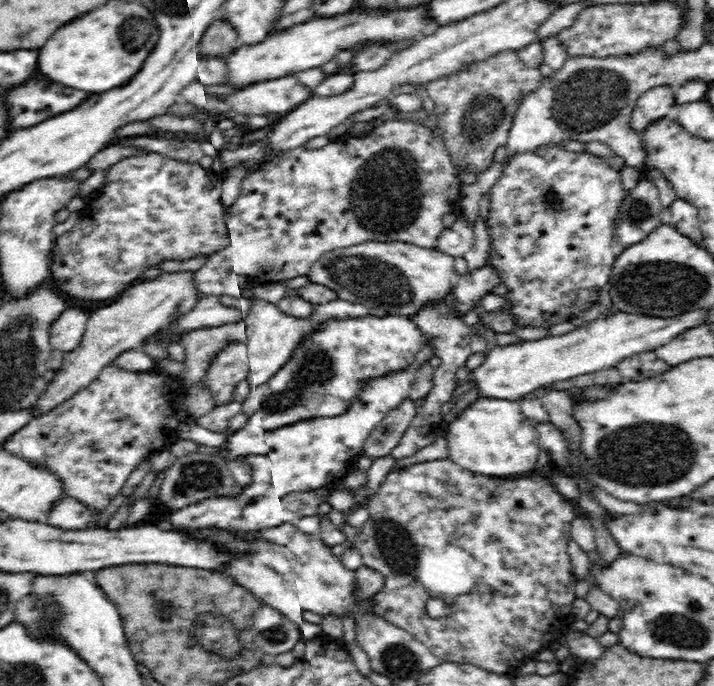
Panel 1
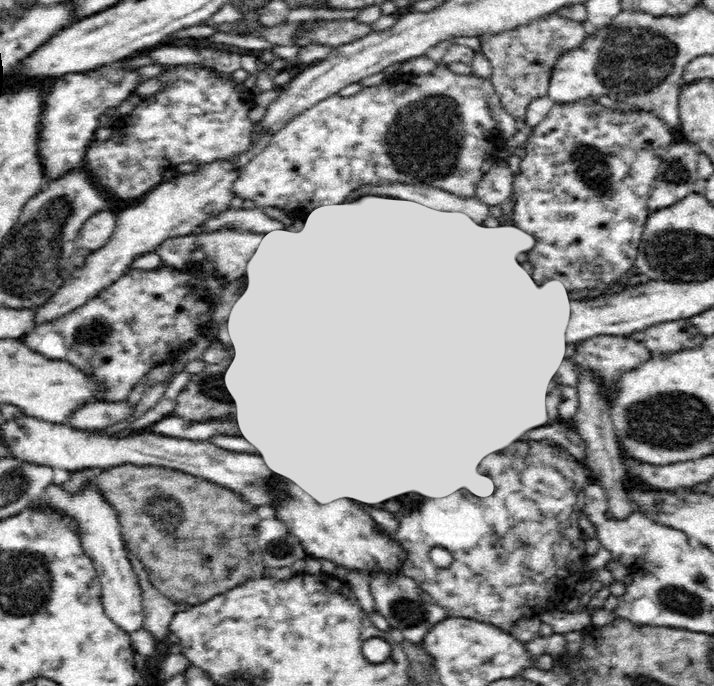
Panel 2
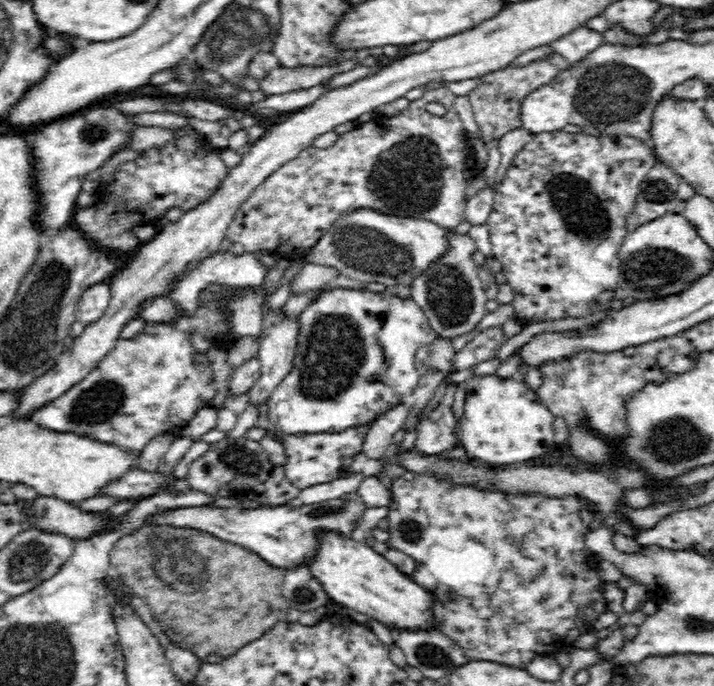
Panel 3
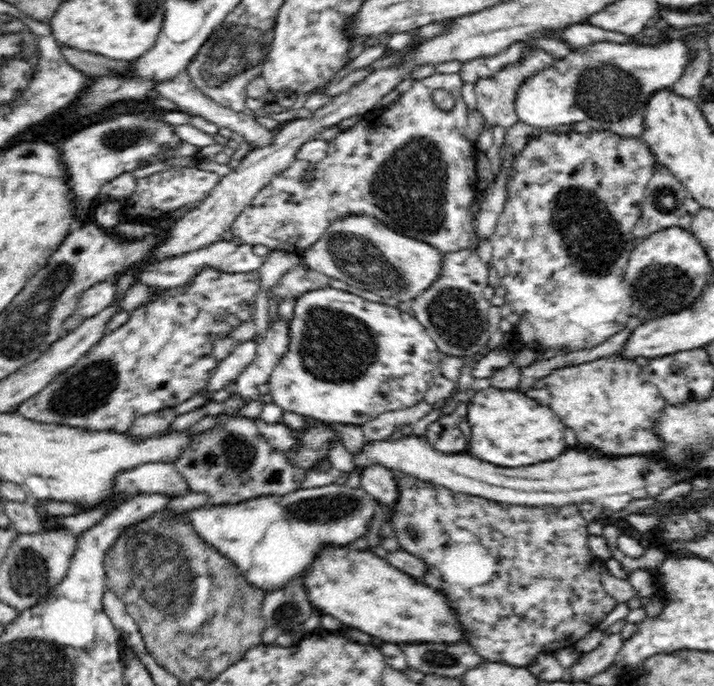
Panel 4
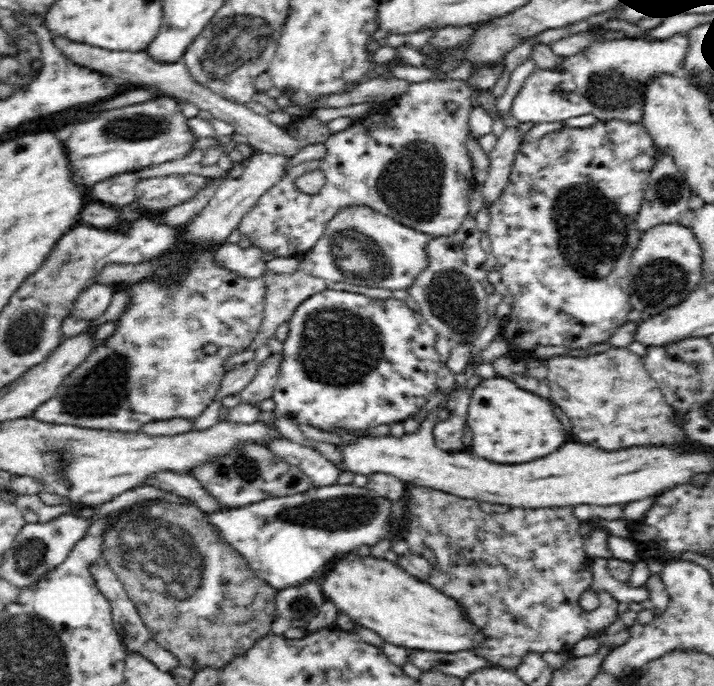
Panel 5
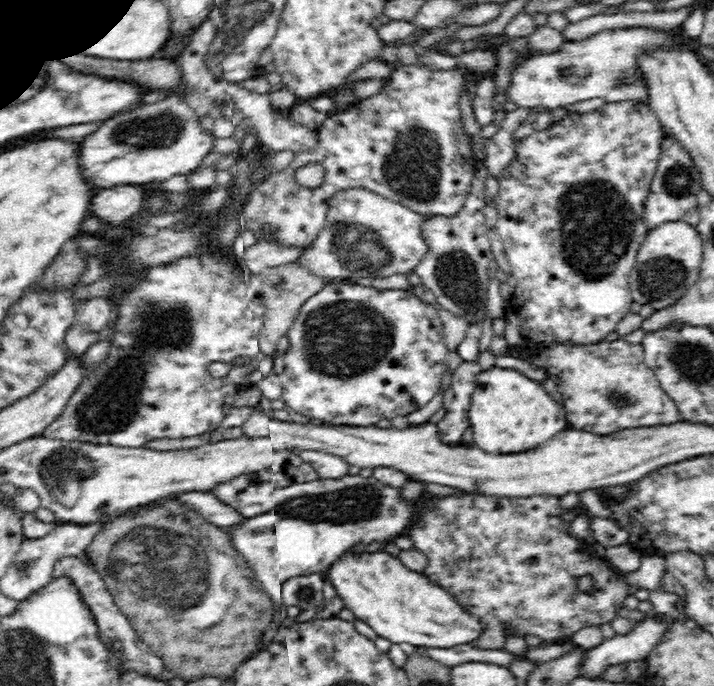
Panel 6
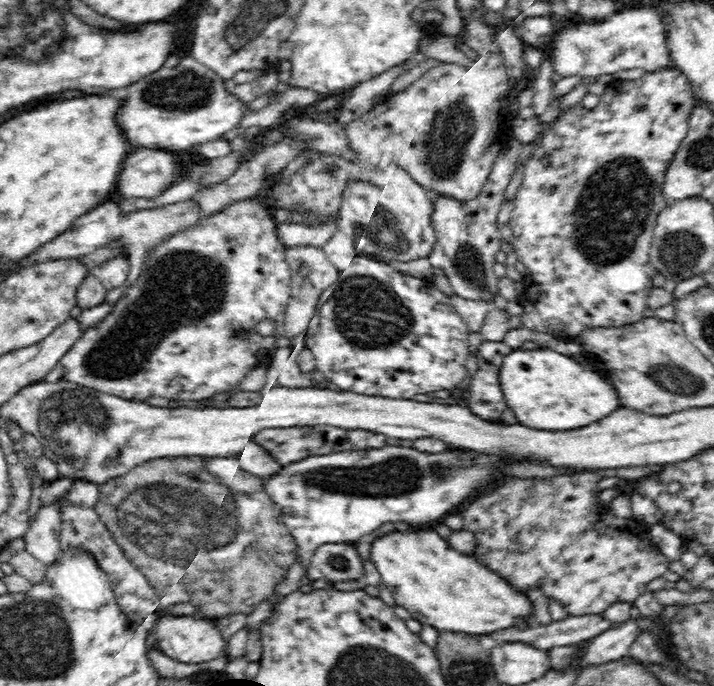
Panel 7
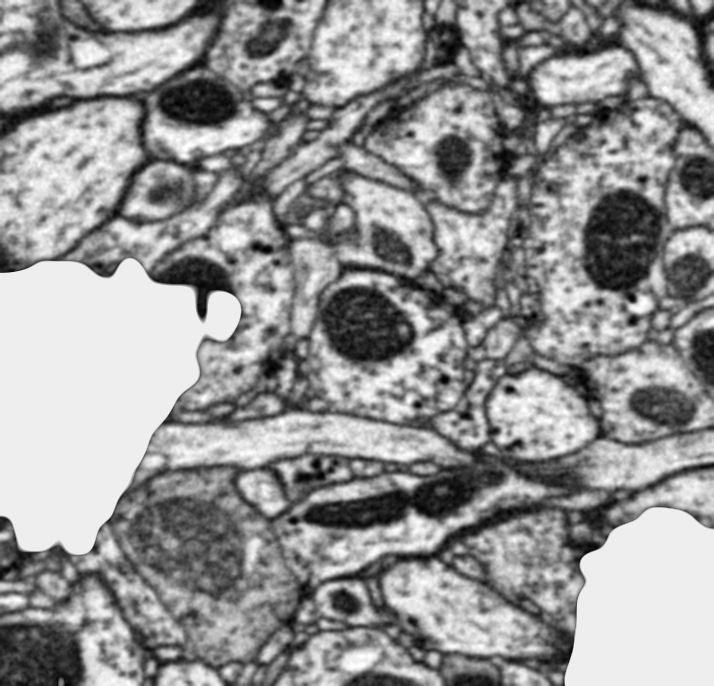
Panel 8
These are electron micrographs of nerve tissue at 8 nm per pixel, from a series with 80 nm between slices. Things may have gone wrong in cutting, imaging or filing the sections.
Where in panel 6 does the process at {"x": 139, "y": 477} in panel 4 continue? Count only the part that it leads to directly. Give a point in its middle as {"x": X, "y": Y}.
{"x": 224, "y": 516}

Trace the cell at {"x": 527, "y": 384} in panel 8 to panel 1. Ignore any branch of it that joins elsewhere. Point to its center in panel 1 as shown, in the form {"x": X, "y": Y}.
{"x": 491, "y": 437}

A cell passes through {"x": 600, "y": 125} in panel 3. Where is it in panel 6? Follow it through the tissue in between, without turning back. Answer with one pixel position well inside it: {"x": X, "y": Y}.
{"x": 604, "y": 66}

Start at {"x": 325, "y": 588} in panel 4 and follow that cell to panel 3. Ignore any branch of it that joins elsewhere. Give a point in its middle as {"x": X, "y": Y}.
{"x": 354, "y": 575}

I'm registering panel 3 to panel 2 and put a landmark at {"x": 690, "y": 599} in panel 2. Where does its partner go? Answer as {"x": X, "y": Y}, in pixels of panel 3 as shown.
{"x": 710, "y": 622}

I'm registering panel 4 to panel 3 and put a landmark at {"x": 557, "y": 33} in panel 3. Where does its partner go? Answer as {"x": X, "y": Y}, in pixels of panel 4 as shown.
{"x": 553, "y": 23}

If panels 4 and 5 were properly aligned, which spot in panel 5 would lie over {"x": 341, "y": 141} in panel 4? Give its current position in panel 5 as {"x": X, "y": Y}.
{"x": 343, "y": 140}

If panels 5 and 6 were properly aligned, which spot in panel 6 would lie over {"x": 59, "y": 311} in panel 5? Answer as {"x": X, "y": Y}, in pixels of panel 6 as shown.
{"x": 61, "y": 321}

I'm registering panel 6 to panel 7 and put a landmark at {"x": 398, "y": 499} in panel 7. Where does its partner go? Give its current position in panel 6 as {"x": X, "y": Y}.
{"x": 364, "y": 528}

